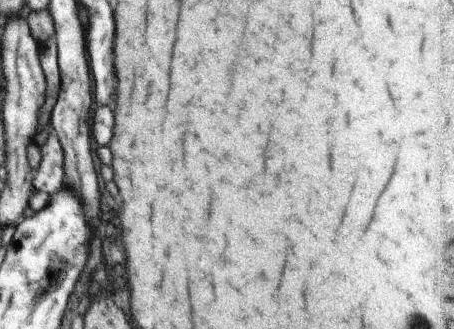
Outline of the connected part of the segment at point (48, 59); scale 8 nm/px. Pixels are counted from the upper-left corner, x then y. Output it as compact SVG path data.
M47 39L39 43L38 56L43 68L45 77L47 77L47 99L45 99L45 105L43 109L39 109L39 123L37 123L37 131L35 136L39 134L44 127L49 125L51 121L51 111L53 107L57 105L57 99L59 99L59 89L61 89L61 77L58 67L58 47L56 39Z

